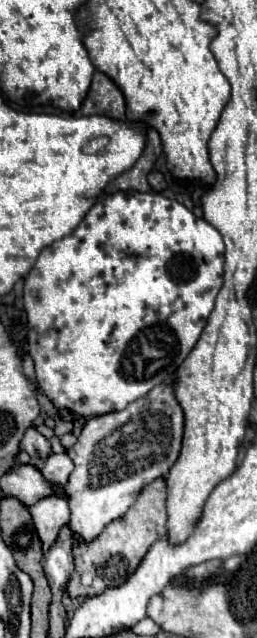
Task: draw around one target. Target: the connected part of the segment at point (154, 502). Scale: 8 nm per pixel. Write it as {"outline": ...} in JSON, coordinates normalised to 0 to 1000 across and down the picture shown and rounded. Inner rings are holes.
{"outline":[[[603,751],[595,757],[580,757],[549,773],[541,782],[525,785],[525,792],[494,801],[486,810],[432,817],[401,835],[385,842],[370,842],[362,848],[315,848],[315,845],[284,845],[284,873],[292,873],[292,895],[261,914],[261,929],[268,936],[362,936],[401,929],[416,920],[463,920],[479,917],[541,889],[541,882],[556,879],[564,867],[580,864],[580,857],[650,839],[650,804],[642,804],[642,751]],[[323,898],[354,898],[362,901],[362,914],[346,920],[331,920],[315,914],[315,901]]]}

